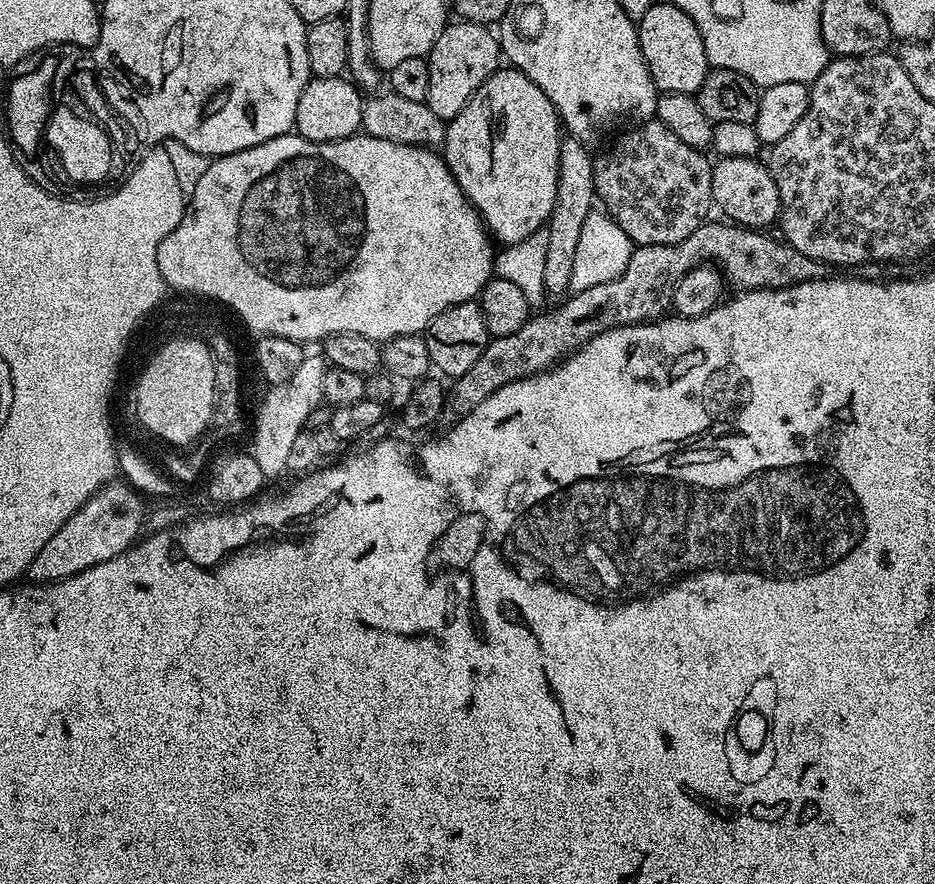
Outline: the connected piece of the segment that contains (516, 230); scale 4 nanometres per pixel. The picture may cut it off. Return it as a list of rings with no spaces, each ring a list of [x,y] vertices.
[[[511,66],[497,68],[482,86],[462,106],[460,113],[447,121],[444,129],[442,155],[448,169],[454,174],[462,194],[479,212],[484,227],[500,246],[531,241],[536,231],[543,229],[556,208],[558,194],[558,158],[562,125],[556,107],[546,98],[526,74]]]

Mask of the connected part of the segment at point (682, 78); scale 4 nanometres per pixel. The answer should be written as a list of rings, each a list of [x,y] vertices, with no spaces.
[[[654,2],[646,15],[638,21],[636,30],[642,54],[648,63],[650,78],[656,83],[657,93],[696,94],[706,78],[710,65],[706,58],[706,46],[694,18],[678,6],[666,2]]]

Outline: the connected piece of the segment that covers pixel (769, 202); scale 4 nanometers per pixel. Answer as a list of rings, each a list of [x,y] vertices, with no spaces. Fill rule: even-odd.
[[[720,158],[712,166],[712,198],[717,209],[725,212],[731,223],[742,228],[768,230],[782,216],[778,186],[767,163],[756,158]]]

